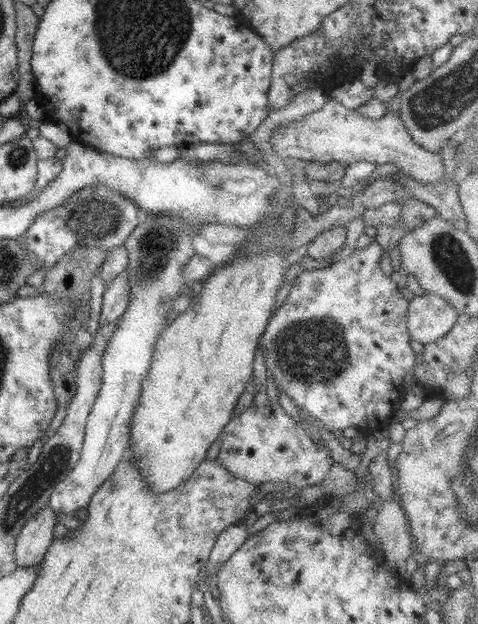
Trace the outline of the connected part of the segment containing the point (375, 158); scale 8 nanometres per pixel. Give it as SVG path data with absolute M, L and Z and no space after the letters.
M328 95L323 107L320 110L311 112L300 119L289 122L281 129L274 131L271 135L271 144L277 156L286 163L289 163L292 158L294 160L315 161L327 164L333 160L345 164L347 166L355 164L361 160L367 160L376 165L396 164L397 168L405 175L413 177L416 181L423 184L429 183L446 183L445 171L440 153L432 153L425 150L422 146L415 144L411 135L407 132L403 121L395 115L395 113L387 110L386 114L377 120L368 119L360 115L359 110L345 108L338 100Z

